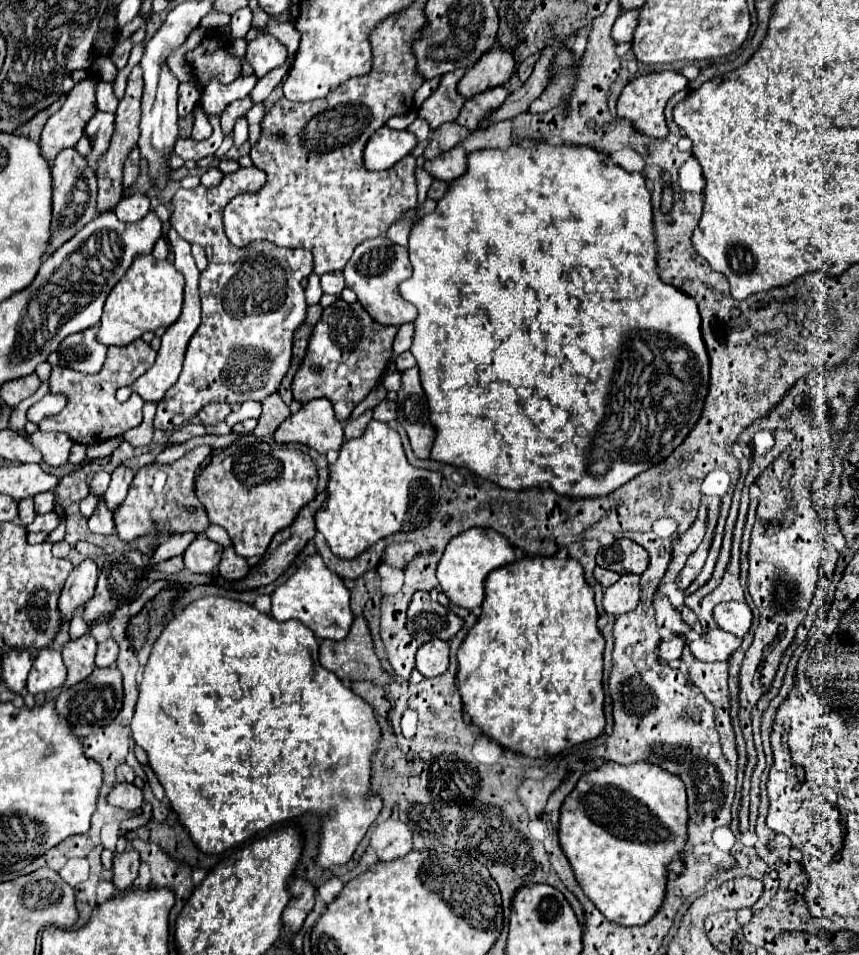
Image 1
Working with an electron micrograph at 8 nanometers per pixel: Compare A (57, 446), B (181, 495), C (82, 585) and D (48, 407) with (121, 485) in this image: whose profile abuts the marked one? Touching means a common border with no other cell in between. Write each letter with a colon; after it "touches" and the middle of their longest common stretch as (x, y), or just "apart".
A: apart
B: touches (126, 494)
C: apart
D: apart

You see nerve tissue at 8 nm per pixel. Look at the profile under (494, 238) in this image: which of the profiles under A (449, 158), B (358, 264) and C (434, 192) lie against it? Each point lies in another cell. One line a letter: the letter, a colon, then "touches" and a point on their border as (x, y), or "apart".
A: touches (464, 172)
B: touches (403, 281)
C: touches (445, 193)

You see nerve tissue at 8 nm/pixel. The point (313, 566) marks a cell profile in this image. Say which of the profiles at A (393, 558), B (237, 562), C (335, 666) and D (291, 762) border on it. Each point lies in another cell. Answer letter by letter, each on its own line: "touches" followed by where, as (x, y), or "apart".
A: apart
B: apart
C: touches (344, 638)
D: touches (297, 620)

